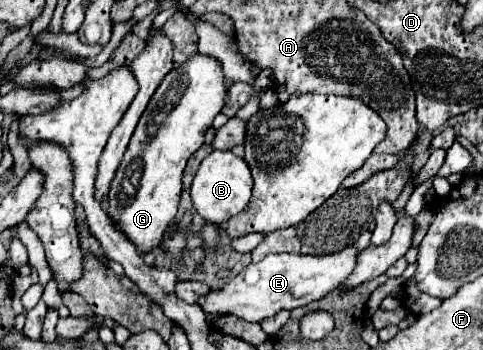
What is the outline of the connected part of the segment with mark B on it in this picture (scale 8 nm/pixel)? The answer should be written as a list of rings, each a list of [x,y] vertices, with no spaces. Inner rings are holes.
[[[213,151],[209,153],[193,179],[191,185],[191,201],[193,209],[209,223],[213,225],[223,225],[227,223],[233,215],[241,213],[249,199],[251,199],[251,189],[253,189],[253,179],[247,163],[239,157],[235,157],[231,151]]]

